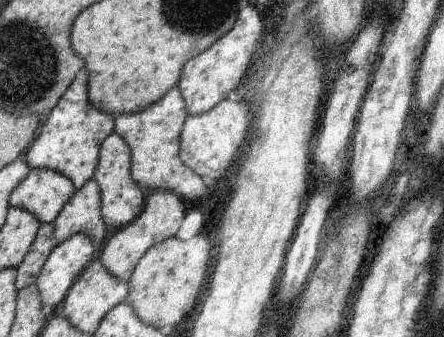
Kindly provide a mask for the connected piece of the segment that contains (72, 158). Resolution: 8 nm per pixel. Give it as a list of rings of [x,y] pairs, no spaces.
[[[85,68],[67,90],[62,102],[47,116],[41,137],[30,146],[24,158],[32,169],[50,169],[72,179],[77,189],[96,177],[104,140],[115,133],[116,116],[99,110],[89,99],[89,70]]]

